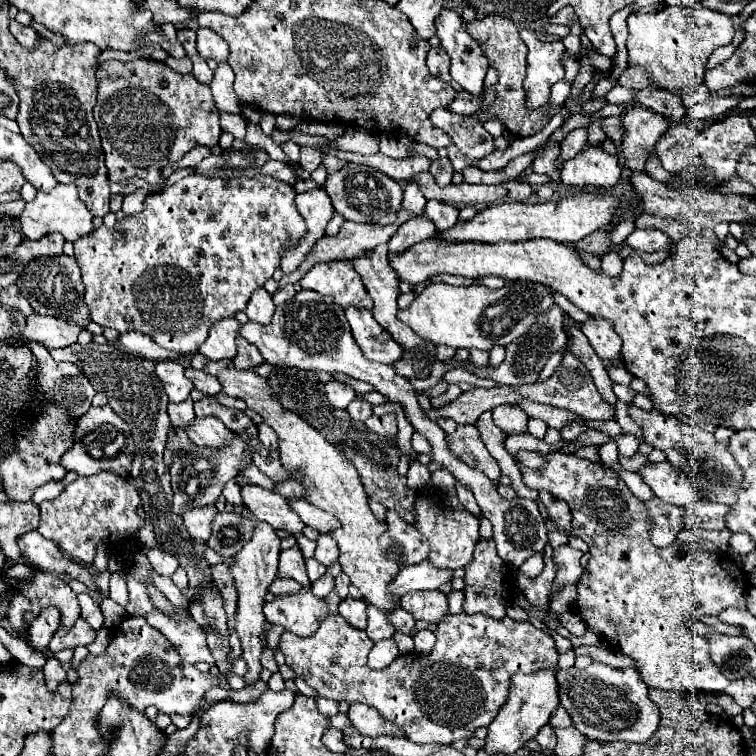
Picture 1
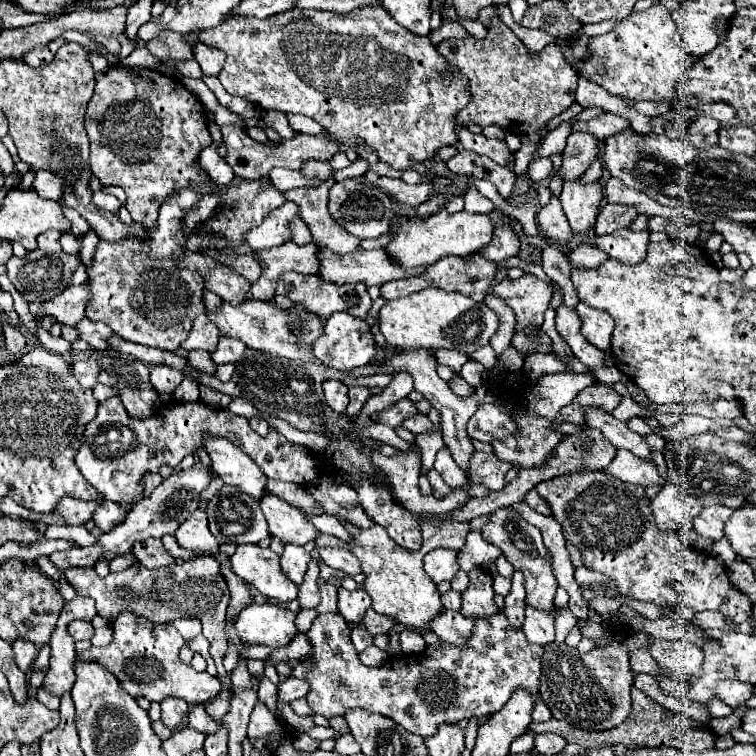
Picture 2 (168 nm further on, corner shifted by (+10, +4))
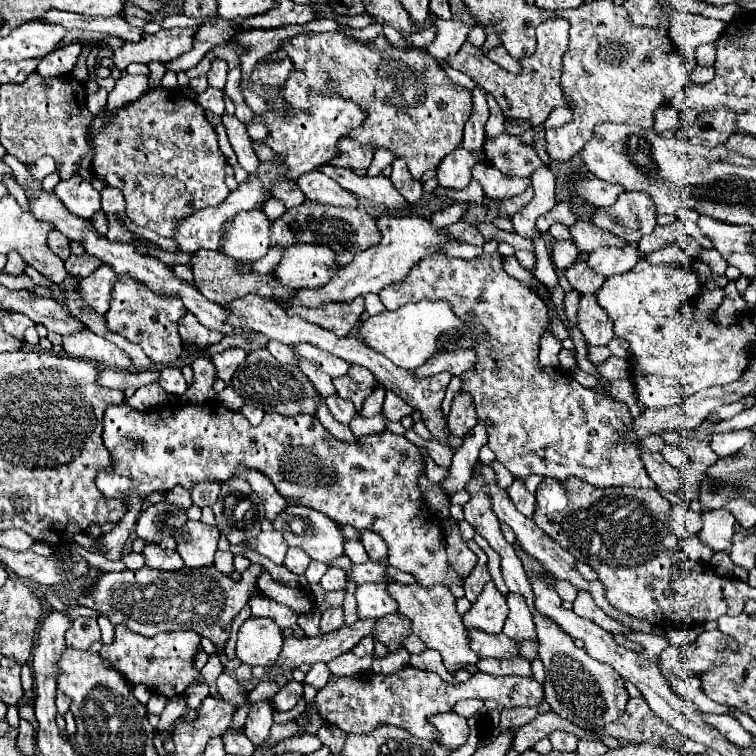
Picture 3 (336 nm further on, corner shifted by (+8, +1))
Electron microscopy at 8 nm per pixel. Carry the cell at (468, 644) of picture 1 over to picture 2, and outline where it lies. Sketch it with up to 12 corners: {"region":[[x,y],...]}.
{"region":[[321,614],[313,692],[411,734],[539,696],[541,646],[505,614],[475,620],[469,648],[361,664],[341,614]]}

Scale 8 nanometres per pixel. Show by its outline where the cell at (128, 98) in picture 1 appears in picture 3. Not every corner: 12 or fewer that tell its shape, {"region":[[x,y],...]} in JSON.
{"region":[[149,89],[93,117],[91,171],[161,237],[227,199],[205,109]]}

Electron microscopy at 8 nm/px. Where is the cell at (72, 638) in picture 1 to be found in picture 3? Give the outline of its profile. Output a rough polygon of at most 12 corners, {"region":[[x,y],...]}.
{"region":[[77,617],[65,641],[69,649],[89,649],[99,641],[97,617]]}

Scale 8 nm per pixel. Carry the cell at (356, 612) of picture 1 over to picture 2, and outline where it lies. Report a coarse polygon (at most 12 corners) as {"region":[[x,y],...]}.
{"region":[[363,588],[339,590],[339,614],[361,620],[371,608]]}

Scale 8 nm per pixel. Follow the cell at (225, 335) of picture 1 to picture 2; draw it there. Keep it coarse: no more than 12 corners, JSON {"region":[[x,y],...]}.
{"region":[[197,316],[183,350],[213,352],[219,342],[215,324]]}

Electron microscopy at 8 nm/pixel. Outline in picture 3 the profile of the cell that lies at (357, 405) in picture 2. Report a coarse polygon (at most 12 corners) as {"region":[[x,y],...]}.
{"region":[[353,365],[333,385],[343,399],[361,411],[375,377]]}

